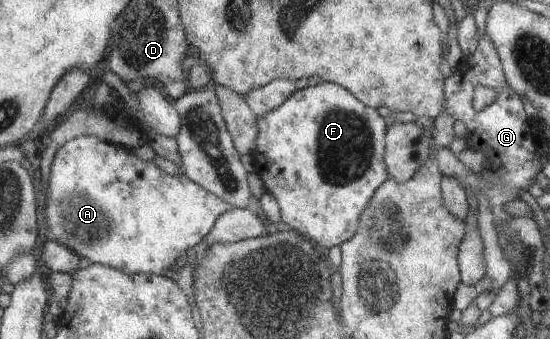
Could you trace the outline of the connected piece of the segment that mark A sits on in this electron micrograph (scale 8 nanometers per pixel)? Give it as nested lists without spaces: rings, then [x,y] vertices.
[[[95,135],[80,136],[59,146],[47,183],[45,218],[49,239],[64,244],[93,264],[132,275],[174,274],[182,266],[186,250],[203,240],[222,212],[232,209],[185,174],[170,175],[153,161],[143,161],[130,149],[115,146]]]

